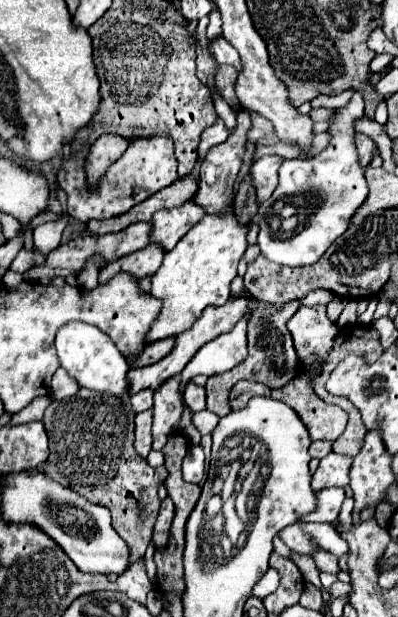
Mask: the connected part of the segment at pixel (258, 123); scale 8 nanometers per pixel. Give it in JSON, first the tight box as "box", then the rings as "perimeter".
{"box":[248,114,274,144],"perimeter":[[[252,114],[252,130],[248,132],[248,140],[254,140],[254,144],[256,144],[260,138],[264,138],[268,134],[274,134],[272,122],[260,114]]]}

